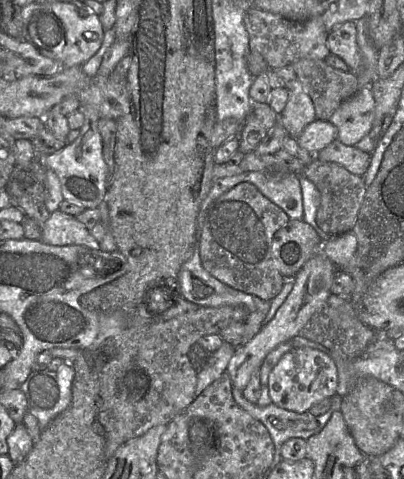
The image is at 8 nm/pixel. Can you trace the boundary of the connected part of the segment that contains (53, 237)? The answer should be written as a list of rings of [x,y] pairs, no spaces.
[[[60,210],[50,213],[40,241],[53,246],[80,245],[91,250],[99,250],[100,246],[100,242],[75,216]]]

